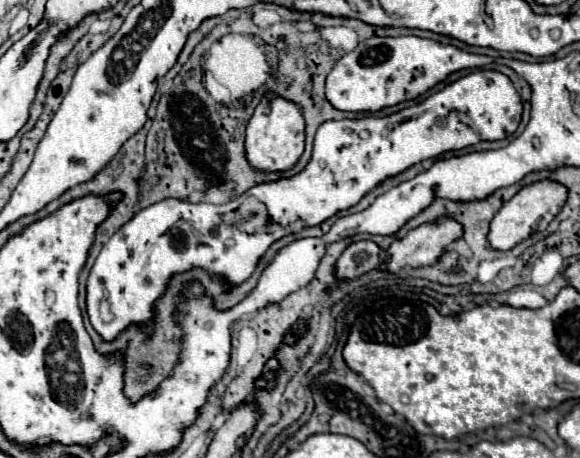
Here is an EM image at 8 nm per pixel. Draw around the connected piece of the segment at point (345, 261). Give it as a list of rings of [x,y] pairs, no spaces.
[[[357,241],[351,243],[335,263],[335,279],[349,281],[357,279],[363,273],[375,269],[379,265],[379,247],[373,241]]]

